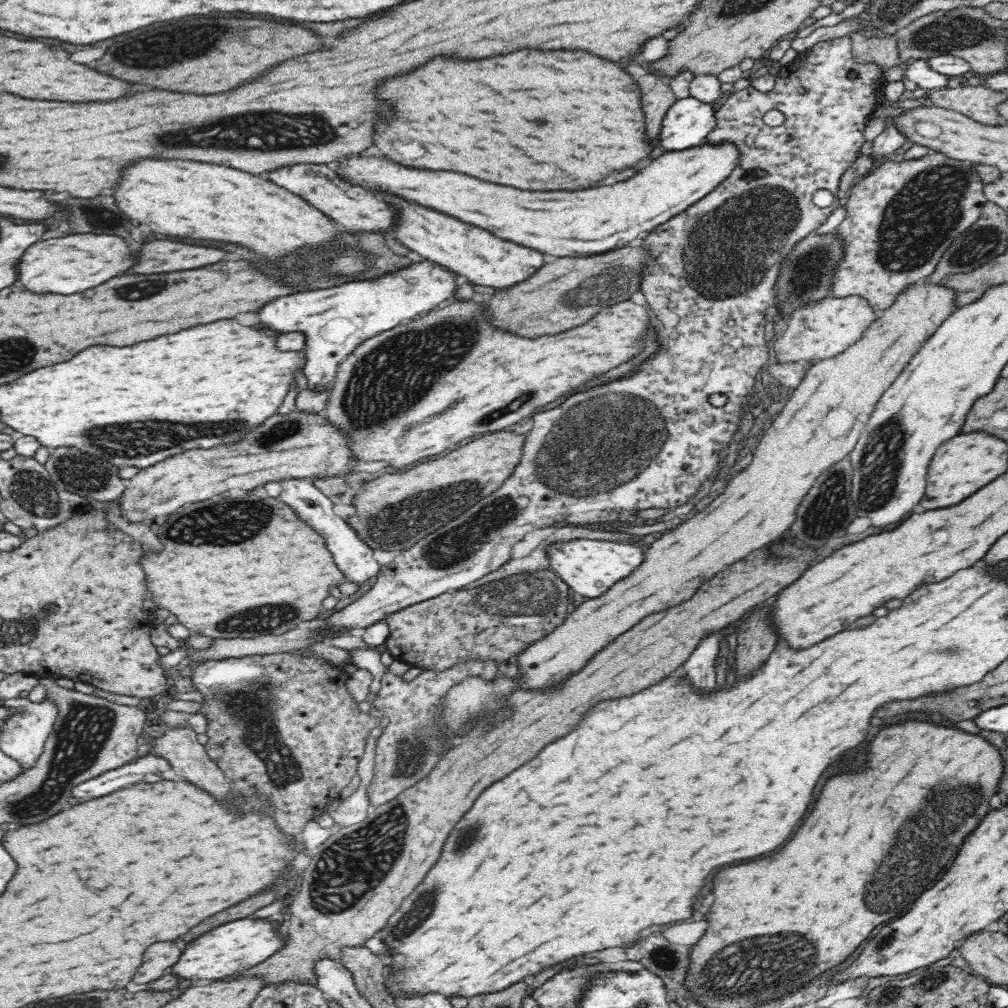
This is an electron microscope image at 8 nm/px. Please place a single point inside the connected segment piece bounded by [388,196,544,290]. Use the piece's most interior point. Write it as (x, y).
(466, 250)

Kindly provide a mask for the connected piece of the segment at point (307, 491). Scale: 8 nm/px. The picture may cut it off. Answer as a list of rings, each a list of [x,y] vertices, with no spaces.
[[[284,478],[280,480],[282,487],[282,493],[278,497],[282,502],[286,502],[290,505],[290,508],[294,510],[308,526],[312,526],[320,536],[324,536],[326,540],[326,546],[336,562],[336,566],[344,572],[344,576],[348,578],[348,581],[358,584],[358,586],[364,586],[366,580],[374,578],[380,572],[381,566],[374,560],[372,556],[372,550],[362,542],[358,540],[358,536],[354,534],[352,528],[348,528],[348,524],[344,522],[334,510],[333,502],[324,496],[312,482],[305,478]]]

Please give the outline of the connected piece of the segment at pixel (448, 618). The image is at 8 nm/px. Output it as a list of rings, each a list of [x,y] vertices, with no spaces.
[[[534,570],[484,586],[445,592],[387,615],[384,619],[390,634],[385,650],[411,667],[438,672],[466,663],[469,658],[510,662],[526,644],[544,638],[564,622],[568,590],[554,570]]]

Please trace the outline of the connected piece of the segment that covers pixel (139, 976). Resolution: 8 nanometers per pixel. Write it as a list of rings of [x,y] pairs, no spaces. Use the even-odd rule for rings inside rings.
[[[174,942],[152,944],[144,954],[144,962],[134,976],[134,982],[136,984],[146,984],[146,982],[158,980],[170,966],[176,964],[180,954],[182,954],[182,950]]]

